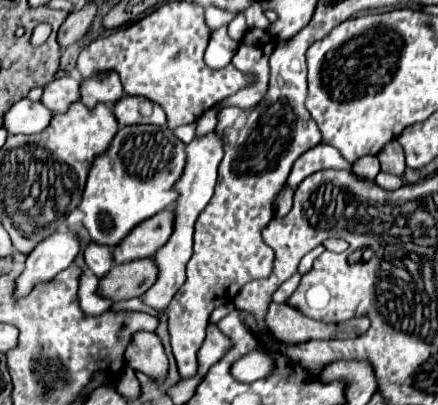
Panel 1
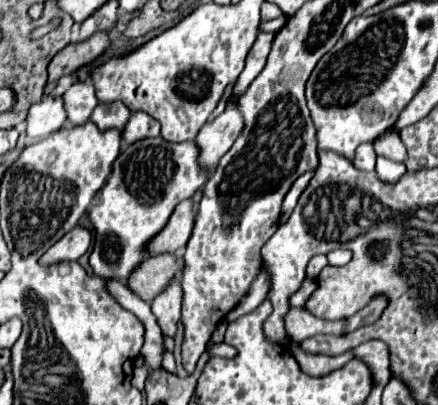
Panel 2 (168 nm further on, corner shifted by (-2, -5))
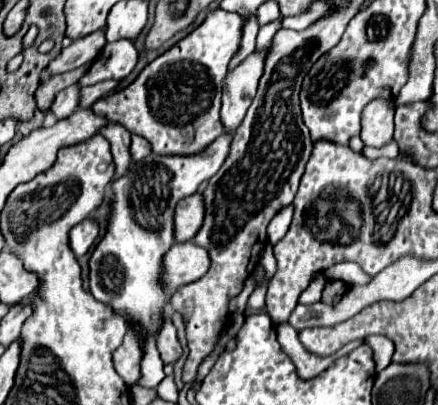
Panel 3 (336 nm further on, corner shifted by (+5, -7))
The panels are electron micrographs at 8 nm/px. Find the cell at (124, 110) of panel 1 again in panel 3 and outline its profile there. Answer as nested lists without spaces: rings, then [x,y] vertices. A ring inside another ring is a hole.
[[[133,135],[131,139],[131,155],[135,161],[143,161],[147,155],[151,155],[151,147],[147,139],[141,139],[139,135]]]

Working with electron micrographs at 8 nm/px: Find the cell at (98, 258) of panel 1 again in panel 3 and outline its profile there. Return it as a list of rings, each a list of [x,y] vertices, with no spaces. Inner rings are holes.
[[[149,343],[149,347],[145,347],[145,359],[141,363],[141,383],[143,387],[157,387],[163,381],[165,373],[163,373],[163,363],[159,357],[159,351],[155,347],[155,343]]]

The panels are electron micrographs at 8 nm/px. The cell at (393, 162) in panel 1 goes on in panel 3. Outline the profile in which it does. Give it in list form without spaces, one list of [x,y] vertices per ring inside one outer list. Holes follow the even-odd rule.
[[[373,99],[361,115],[361,139],[365,145],[381,147],[393,137],[393,113],[395,103],[385,99]]]

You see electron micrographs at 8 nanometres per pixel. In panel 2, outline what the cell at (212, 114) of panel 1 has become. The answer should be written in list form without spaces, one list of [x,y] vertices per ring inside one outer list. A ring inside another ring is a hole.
[[[258,33],[258,39],[254,41],[248,57],[246,57],[246,67],[244,67],[244,73],[240,73],[234,89],[232,89],[232,95],[230,97],[240,97],[248,85],[256,79],[256,75],[264,69],[266,65],[266,57],[270,53],[270,45],[272,45],[272,39],[274,39],[274,33]]]

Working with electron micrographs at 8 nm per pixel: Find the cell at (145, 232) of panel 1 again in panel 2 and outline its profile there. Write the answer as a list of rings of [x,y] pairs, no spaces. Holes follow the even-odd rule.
[[[182,201],[174,213],[170,215],[166,227],[148,241],[146,253],[160,255],[160,253],[176,253],[178,249],[186,247],[188,237],[194,225],[194,205],[192,201]]]

